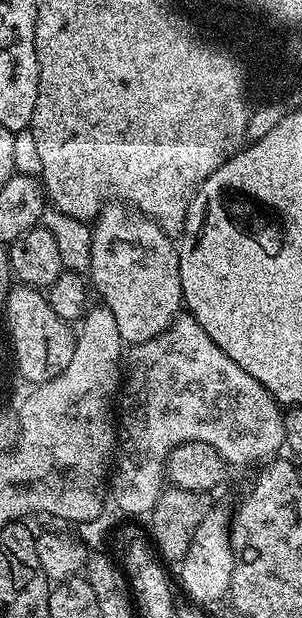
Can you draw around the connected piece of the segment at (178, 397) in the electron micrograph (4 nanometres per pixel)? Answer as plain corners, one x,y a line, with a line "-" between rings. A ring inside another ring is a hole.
179,315
161,334
148,342
133,344
127,350
126,364
122,369
122,388
118,393
118,448
114,453
114,468
110,473
111,500
113,497
117,507
124,513
150,514
166,485
166,466
170,451
174,451
174,447
187,441
210,443
210,447
214,447
214,451
218,451
218,455
222,455
222,459
232,467
248,465
251,461
261,460
260,462
263,462
265,459
279,454
276,452
282,449
283,423
281,416
281,406
270,395
270,391
266,391
266,387
262,387
262,383
252,380
252,376
247,371
242,371
242,367
238,367
238,363
234,363
234,359
230,359
230,355
226,355
226,351
222,351
222,347
218,347
218,343
214,343
214,339
210,339
210,335
206,335
206,331
202,331
200,324
191,315

